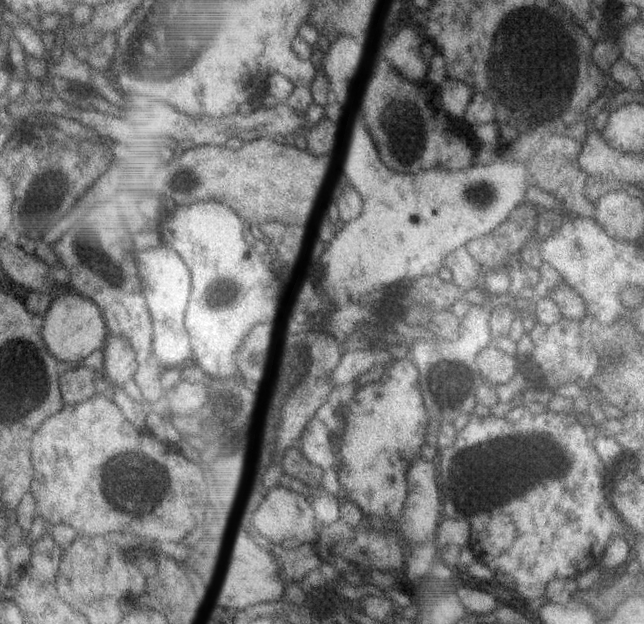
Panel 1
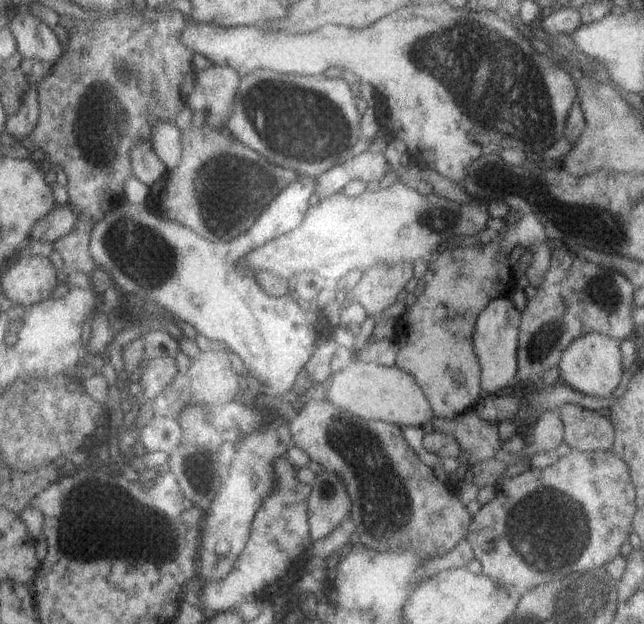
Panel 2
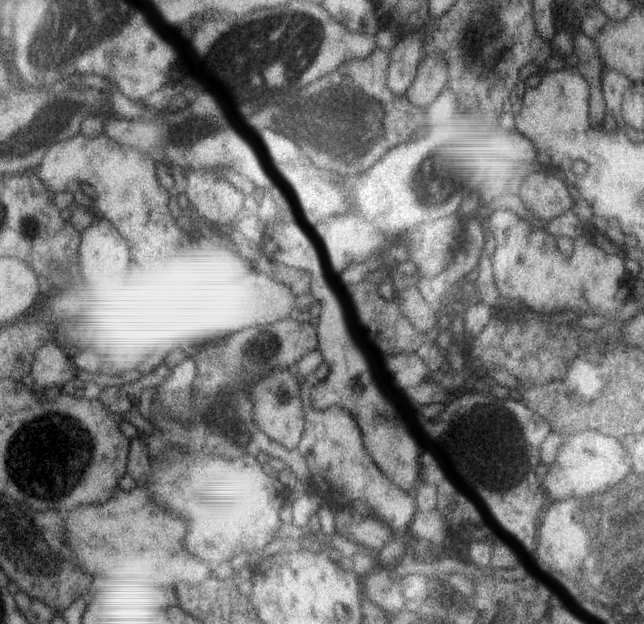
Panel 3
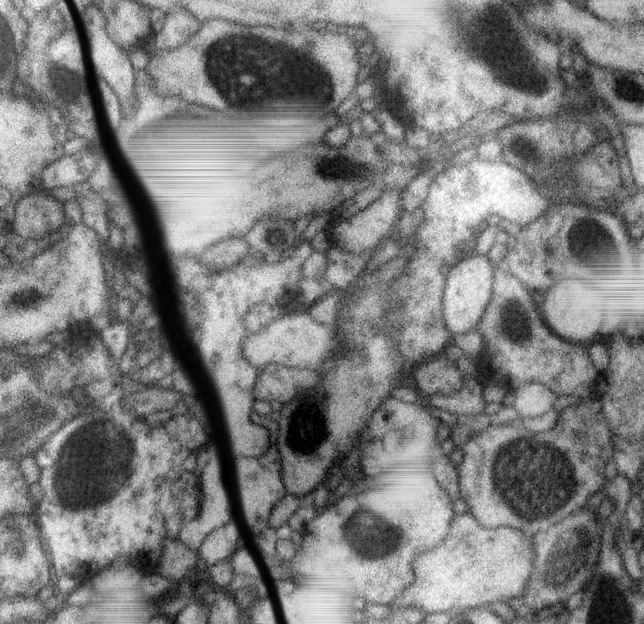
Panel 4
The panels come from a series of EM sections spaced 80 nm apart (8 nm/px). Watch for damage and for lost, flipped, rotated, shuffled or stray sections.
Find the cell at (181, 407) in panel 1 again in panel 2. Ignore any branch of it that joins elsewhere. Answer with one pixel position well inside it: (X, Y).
(479, 441)

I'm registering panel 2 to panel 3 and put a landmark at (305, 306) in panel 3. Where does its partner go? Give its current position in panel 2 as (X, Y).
(298, 397)

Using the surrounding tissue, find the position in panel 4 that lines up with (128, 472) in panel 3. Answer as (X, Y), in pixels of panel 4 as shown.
(455, 501)

